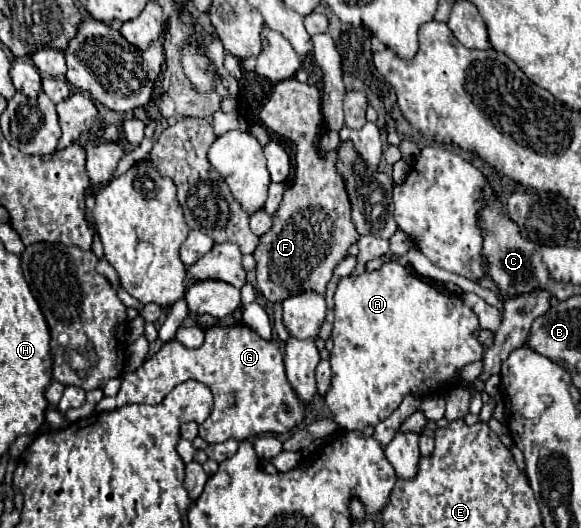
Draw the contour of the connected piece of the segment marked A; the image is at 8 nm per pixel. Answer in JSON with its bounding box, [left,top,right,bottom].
[326,260,484,430]

